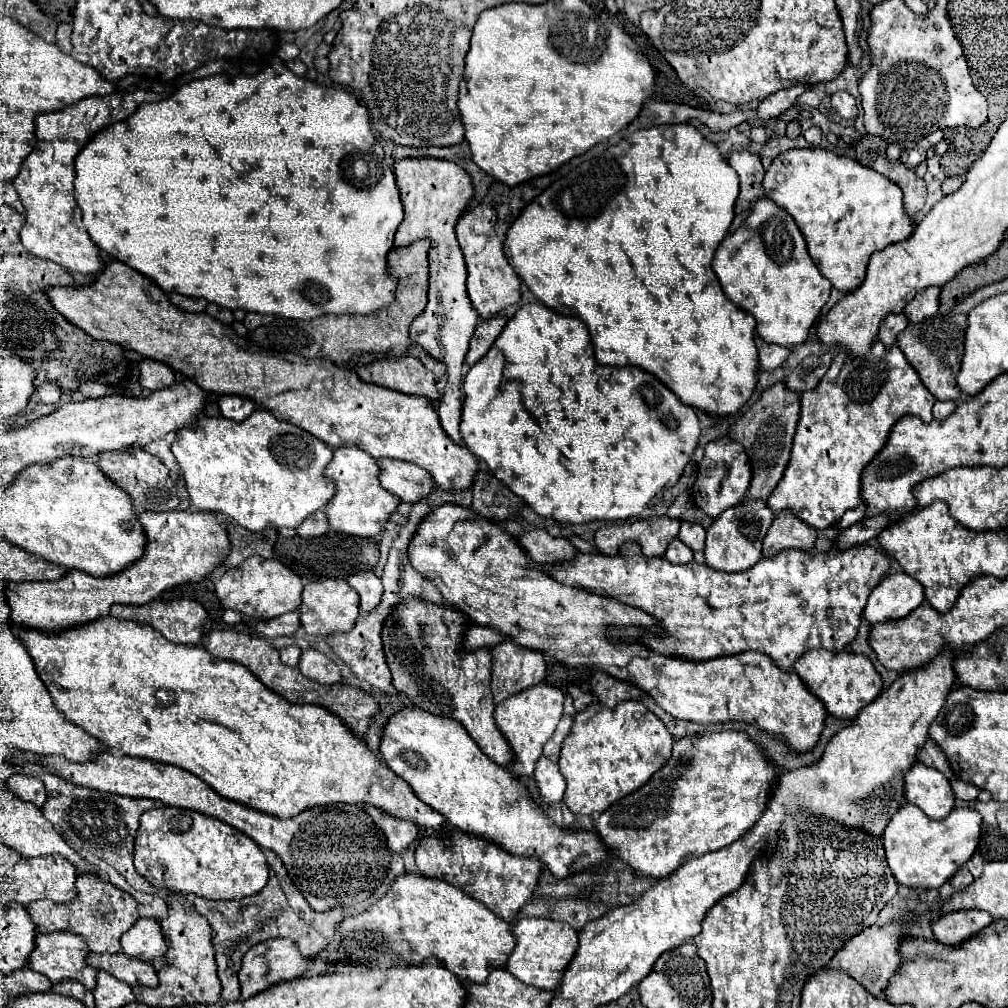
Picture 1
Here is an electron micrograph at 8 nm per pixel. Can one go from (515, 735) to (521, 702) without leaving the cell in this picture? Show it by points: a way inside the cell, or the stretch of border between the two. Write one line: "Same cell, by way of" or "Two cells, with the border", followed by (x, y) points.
Same cell, by way of (513, 718)

